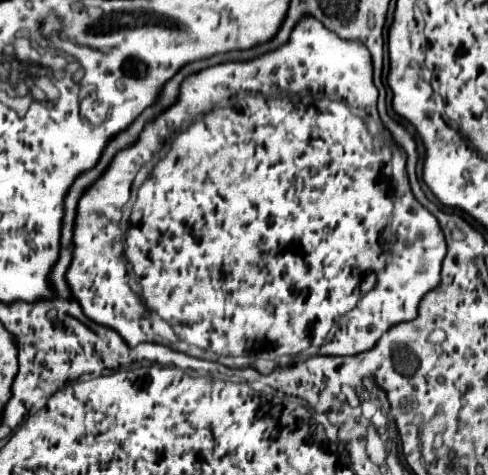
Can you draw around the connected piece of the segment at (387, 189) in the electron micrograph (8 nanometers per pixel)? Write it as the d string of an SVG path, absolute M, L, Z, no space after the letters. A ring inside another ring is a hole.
M304 15L296 23L296 27L292 29L288 43L284 43L282 47L278 47L274 51L262 53L262 55L258 55L254 59L248 59L248 61L220 63L220 65L214 65L214 67L208 67L208 69L202 69L198 73L188 75L180 85L178 99L166 111L162 111L156 119L148 121L144 125L142 133L138 135L138 139L130 147L120 149L116 153L112 163L106 167L106 171L78 199L76 219L74 219L74 235L72 235L74 253L72 253L72 263L66 271L66 283L72 291L72 295L76 297L76 301L80 303L84 315L90 321L98 323L98 325L114 329L126 341L128 347L136 347L140 343L150 343L150 341L152 343L162 343L160 335L154 333L152 321L148 317L150 311L156 311L174 329L178 339L182 339L190 345L196 345L204 351L212 351L216 355L238 357L238 355L254 353L254 355L264 357L264 359L276 359L276 357L284 357L284 355L300 355L300 353L306 353L310 347L320 349L319 354L325 356L350 357L350 355L358 355L358 353L370 351L390 327L394 327L398 323L412 321L414 317L418 317L416 311L418 311L418 305L420 305L422 297L440 285L440 267L442 267L442 261L446 257L446 239L444 239L444 233L438 225L438 219L424 205L420 205L416 201L416 197L410 189L408 173L406 173L406 153L398 145L392 143L392 147L390 147L390 143L386 139L382 139L382 137L386 137L388 131L384 129L384 125L380 121L376 101L378 101L378 89L376 89L374 79L372 79L372 57L370 57L370 51L366 49L366 45L358 39L356 41L354 39L340 39L334 31L326 29L312 15ZM242 91L246 91L248 95L244 99L236 101L234 109L238 111L238 115L244 115L244 113L250 115L252 125L244 125L244 117L240 117L240 121L236 121L236 125L232 125L232 129L216 129L216 125L208 125L208 113L212 113L212 109L216 105L224 105L224 101L228 97L234 97L236 93L242 93ZM332 93L336 95L336 99L330 99ZM350 105L366 109L369 115L368 125L362 117L354 115ZM188 117L196 117L196 119L188 125L188 129L180 131L182 121L188 119ZM164 131L166 131L168 137L172 137L172 133L176 133L176 137L170 145L170 151L152 167L150 177L138 189L136 203L134 203L132 213L130 213L130 229L126 231L126 251L124 251L124 249L120 249L120 241L122 241L120 207L130 199L130 187L132 187L132 181L134 181L136 171L140 169L140 165L150 161L154 157L154 153L160 151L160 145L164 143ZM392 179L396 181L396 217L394 219L392 219L392 211L394 211L394 185L392 185ZM390 221L392 221L392 231L394 233L398 231L394 243L386 241L386 239L392 239L392 237L384 237L388 227L390 227ZM242 231L258 231L258 237L262 239L260 247L264 249L264 255L270 261L258 261L258 247L242 247ZM124 253L126 253L128 263L132 263L136 281L142 289L142 301L146 305L128 287L128 273L126 273L126 265L124 265ZM272 263L280 263L280 265L274 265L274 273L284 271L284 275L270 275L268 277L268 267L266 265L270 265L270 273L272 273ZM336 319L342 319L342 325L340 325L336 337L326 343L328 331L332 329Z

